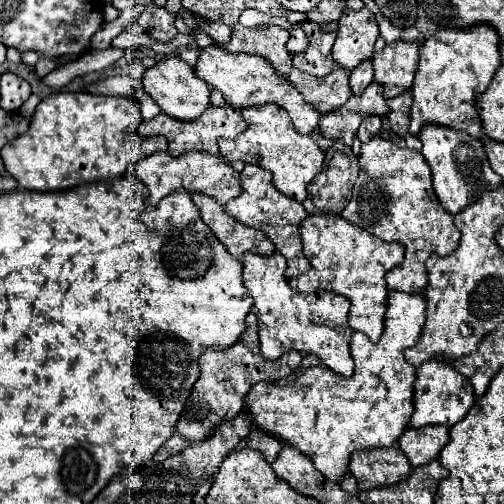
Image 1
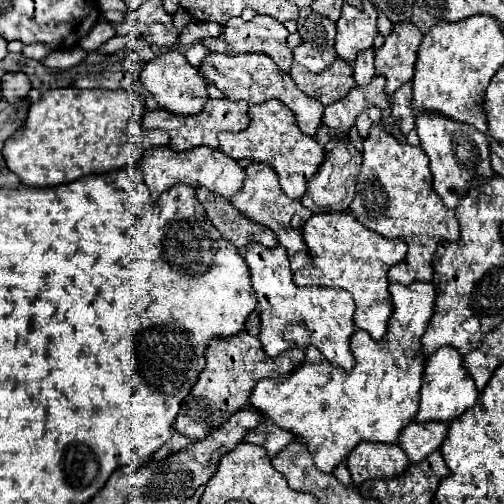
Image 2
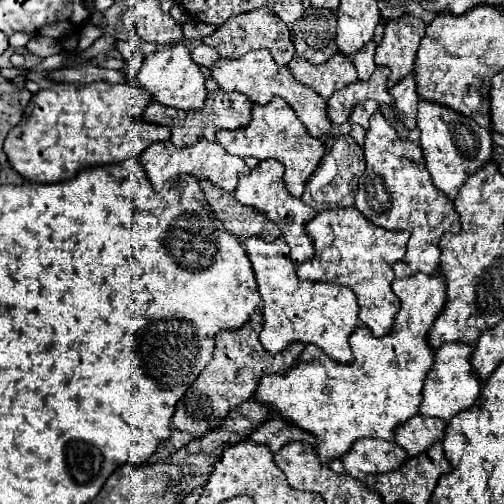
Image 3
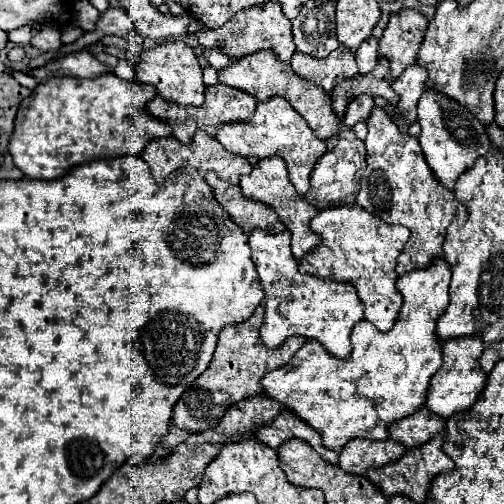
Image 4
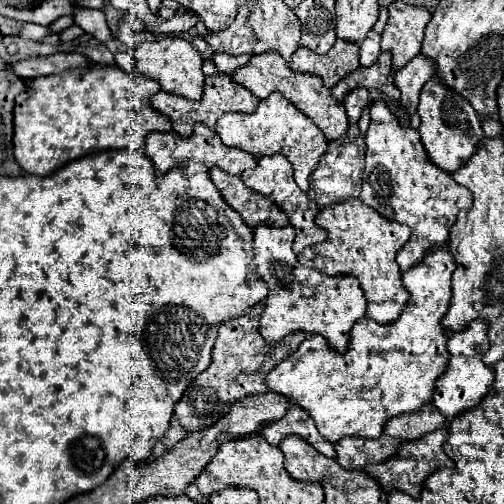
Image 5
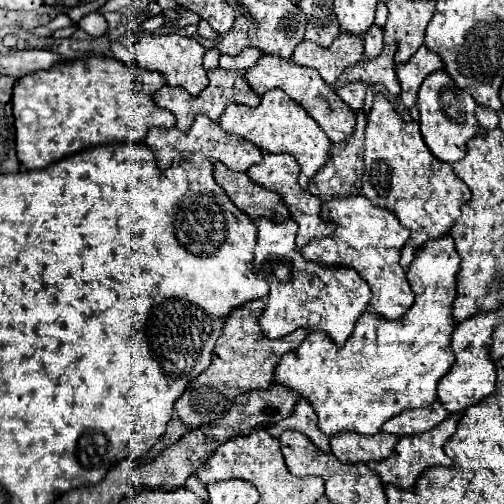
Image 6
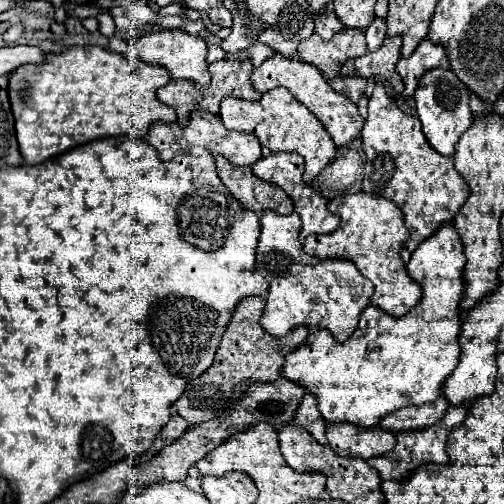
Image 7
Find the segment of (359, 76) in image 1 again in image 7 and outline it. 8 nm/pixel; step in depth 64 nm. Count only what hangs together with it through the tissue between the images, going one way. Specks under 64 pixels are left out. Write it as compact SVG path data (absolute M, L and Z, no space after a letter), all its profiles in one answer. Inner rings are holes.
M374 20L368 28L366 28L366 42L368 42L368 50L374 52L376 48L380 48L380 44L386 38L386 22L384 20Z

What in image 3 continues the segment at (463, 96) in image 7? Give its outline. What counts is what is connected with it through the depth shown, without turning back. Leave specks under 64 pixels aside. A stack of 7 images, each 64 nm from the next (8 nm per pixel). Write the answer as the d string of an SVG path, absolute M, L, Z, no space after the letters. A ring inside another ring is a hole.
M432 102L418 104L416 120L418 120L416 126L420 130L420 146L424 150L426 168L432 176L432 182L436 188L440 188L440 192L448 196L448 200L454 202L460 188L464 186L464 180L490 162L492 158L490 130L480 128L468 116L460 116L458 112L452 112L450 108Z

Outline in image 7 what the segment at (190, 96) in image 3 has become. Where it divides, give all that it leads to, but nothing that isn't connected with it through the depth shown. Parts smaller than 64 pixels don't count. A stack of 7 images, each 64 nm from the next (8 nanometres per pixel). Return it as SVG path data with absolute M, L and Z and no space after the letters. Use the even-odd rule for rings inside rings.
M160 30L140 36L134 48L142 62L166 68L174 80L190 80L196 84L196 88L206 88L210 84L210 72L206 64L206 42L200 36L190 36L184 30Z

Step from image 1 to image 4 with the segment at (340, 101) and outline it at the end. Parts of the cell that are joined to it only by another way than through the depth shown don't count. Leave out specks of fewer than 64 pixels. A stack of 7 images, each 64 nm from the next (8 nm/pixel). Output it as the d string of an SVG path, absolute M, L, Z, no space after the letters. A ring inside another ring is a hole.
M346 48L334 50L324 60L316 60L312 56L296 52L292 56L290 66L292 66L292 70L298 76L318 84L328 94L332 92L332 88L336 84L340 84L340 80L348 80L348 78L354 78L358 74L358 66L356 66L354 54L350 50L346 50Z

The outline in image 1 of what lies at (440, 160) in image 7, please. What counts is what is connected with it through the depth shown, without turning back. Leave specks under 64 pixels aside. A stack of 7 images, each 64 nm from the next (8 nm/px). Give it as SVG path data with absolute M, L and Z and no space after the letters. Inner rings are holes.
M374 136L370 142L362 144L358 166L360 174L352 188L352 200L340 216L384 242L404 244L406 260L386 274L388 288L406 294L424 292L428 284L424 262L432 254L448 256L460 240L460 230L454 226L452 214L448 214L436 200L430 168L424 156L420 152L398 148L390 140Z

